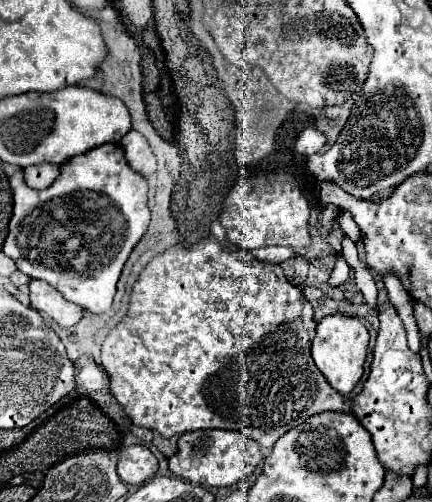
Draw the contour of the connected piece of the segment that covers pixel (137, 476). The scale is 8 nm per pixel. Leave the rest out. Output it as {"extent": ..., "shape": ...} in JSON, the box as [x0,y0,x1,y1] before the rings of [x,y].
{"extent":[117,445,157,485],"shape":[[[133,445],[119,451],[117,475],[127,485],[141,485],[149,481],[157,473],[157,459],[155,455],[141,445]]]}

